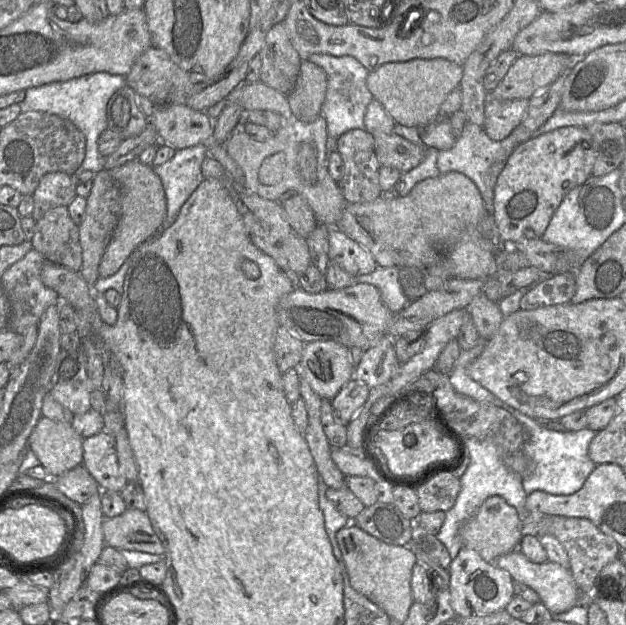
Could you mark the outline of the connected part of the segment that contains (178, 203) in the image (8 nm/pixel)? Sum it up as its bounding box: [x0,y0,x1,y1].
[153,144,207,235]

